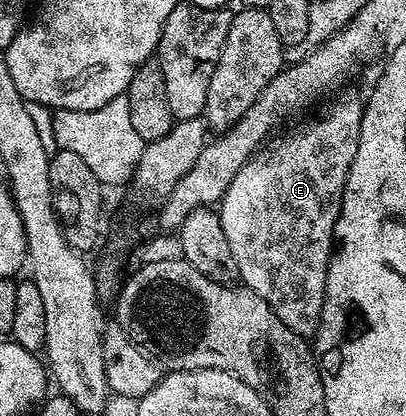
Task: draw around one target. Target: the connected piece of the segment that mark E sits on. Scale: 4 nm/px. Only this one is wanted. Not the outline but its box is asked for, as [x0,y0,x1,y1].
[217,98,364,339]

